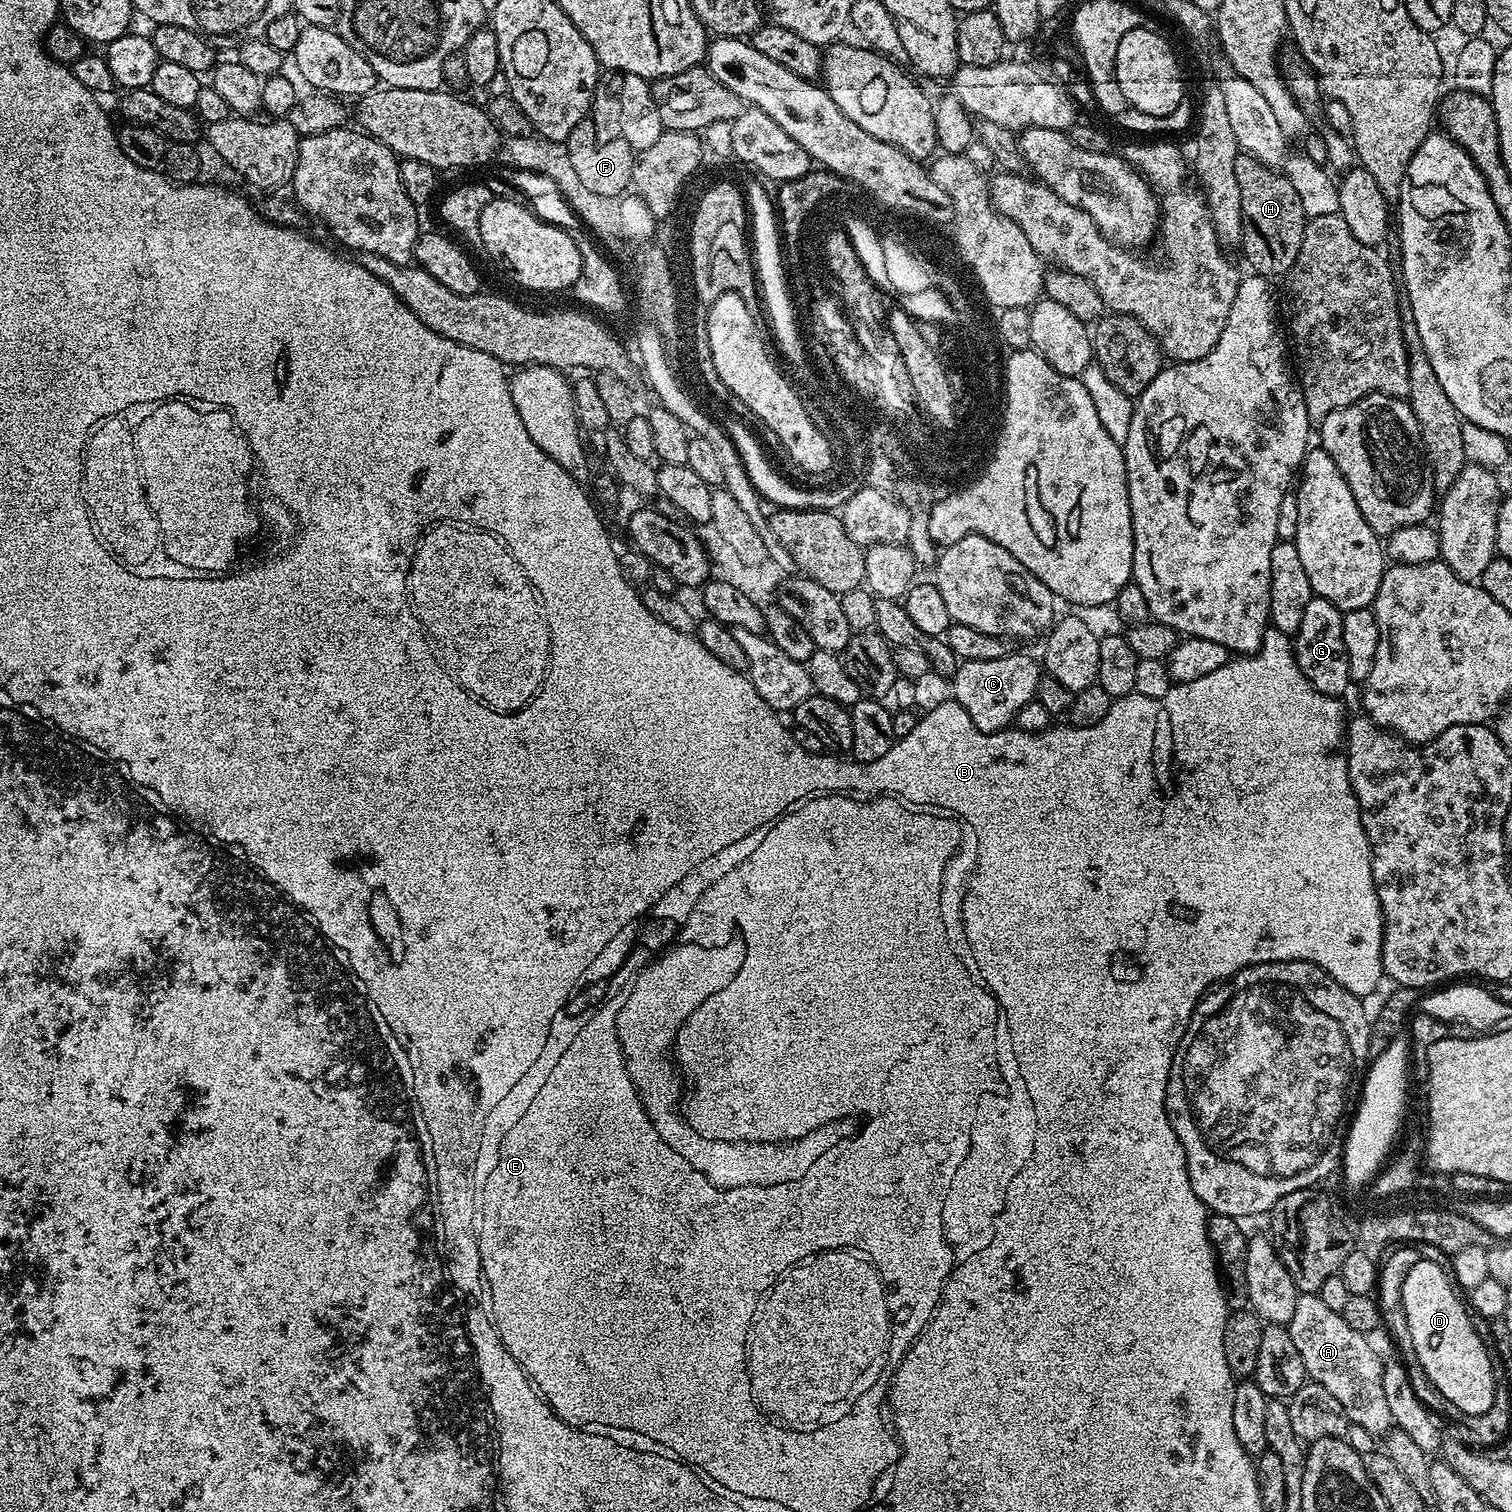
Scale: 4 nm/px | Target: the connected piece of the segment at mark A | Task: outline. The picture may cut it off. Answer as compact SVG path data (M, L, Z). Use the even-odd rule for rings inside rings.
M1318 1294L1297 1295L1294 1318L1290 1318L1286 1327L1290 1338L1293 1339L1295 1349L1301 1354L1307 1379L1311 1383L1326 1386L1326 1390L1330 1390L1330 1394L1334 1394L1334 1398L1338 1398L1338 1402L1342 1402L1342 1410L1346 1410L1349 1421L1355 1427L1357 1424L1364 1432L1380 1432L1379 1434L1387 1433L1393 1427L1389 1405L1382 1388L1385 1365L1382 1361L1380 1362L1379 1354L1372 1349L1372 1344L1368 1341L1371 1339L1365 1333L1346 1326L1343 1315L1330 1310L1330 1306L1326 1306L1326 1302L1322 1302L1322 1298Z

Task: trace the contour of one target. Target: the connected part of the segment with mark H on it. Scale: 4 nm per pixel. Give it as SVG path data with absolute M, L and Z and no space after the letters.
M1240 154L1235 162L1235 177L1242 196L1241 236L1244 256L1253 273L1268 278L1271 272L1280 272L1291 264L1299 247L1300 234L1304 231L1301 217L1304 215L1298 193L1283 171L1266 165L1247 154Z

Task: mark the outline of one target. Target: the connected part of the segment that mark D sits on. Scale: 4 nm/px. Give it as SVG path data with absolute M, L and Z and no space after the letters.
M1422 1258L1414 1262L1410 1274L1406 1274L1406 1282L1402 1282L1400 1301L1406 1314L1410 1338L1414 1341L1416 1362L1422 1366L1425 1378L1450 1401L1457 1413L1483 1414L1491 1408L1498 1389L1498 1379L1492 1369L1494 1356L1488 1353L1488 1348L1484 1345L1479 1330L1472 1325L1473 1317L1462 1296L1456 1293L1458 1288L1449 1269L1445 1265L1444 1268L1436 1260Z

